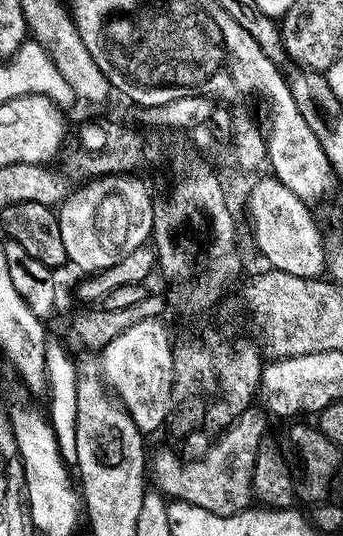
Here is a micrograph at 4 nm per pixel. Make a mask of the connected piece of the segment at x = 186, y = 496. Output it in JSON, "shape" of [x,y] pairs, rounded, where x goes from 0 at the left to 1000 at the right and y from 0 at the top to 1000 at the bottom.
{"shape":[[[732,756],[706,769],[691,784],[650,802],[606,838],[606,856],[554,856],[542,862],[490,834],[452,841],[437,860],[437,886],[449,890],[452,912],[475,925],[531,933],[624,961],[668,965],[726,948],[738,933],[735,882],[746,849],[767,823],[764,815],[787,785],[778,769],[755,756]]]}

